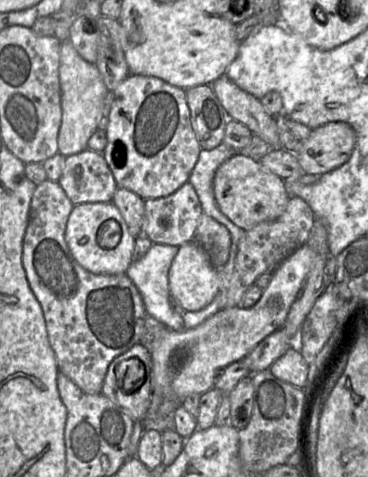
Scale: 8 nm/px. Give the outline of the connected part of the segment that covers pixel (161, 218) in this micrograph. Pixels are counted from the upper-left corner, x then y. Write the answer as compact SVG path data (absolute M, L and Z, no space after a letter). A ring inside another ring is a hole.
M188 181L168 196L145 199L142 234L153 243L180 247L193 241L202 213L196 191Z

